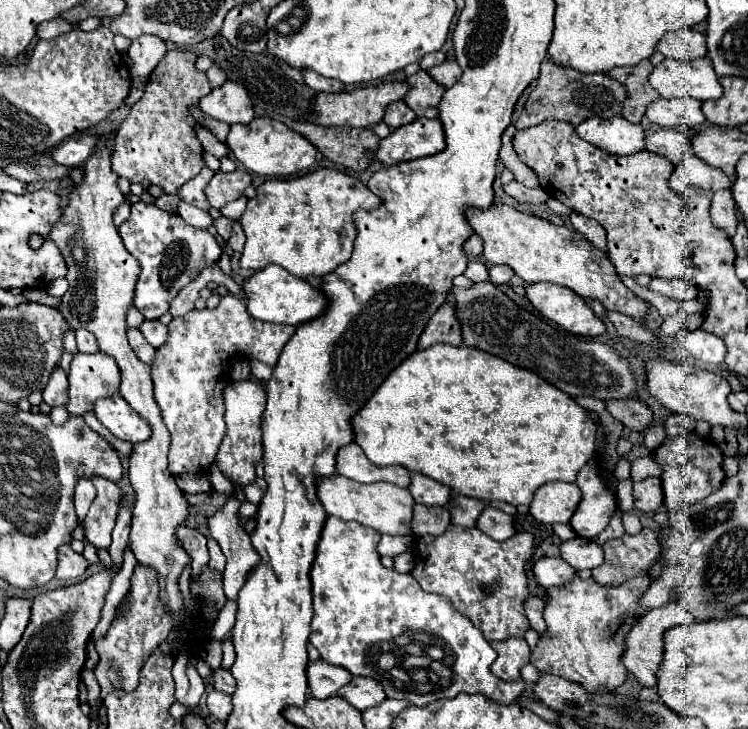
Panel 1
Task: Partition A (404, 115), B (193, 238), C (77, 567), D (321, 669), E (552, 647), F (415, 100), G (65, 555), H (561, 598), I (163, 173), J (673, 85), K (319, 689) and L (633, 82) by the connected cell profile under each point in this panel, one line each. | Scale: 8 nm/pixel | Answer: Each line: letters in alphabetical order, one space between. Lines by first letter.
A
B
C G
D K
E H
F
I
J
L

